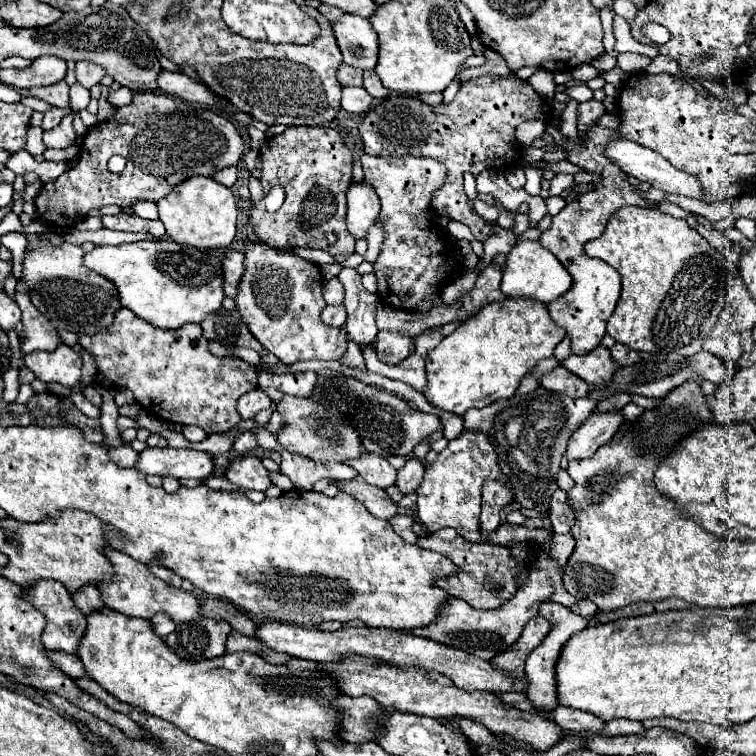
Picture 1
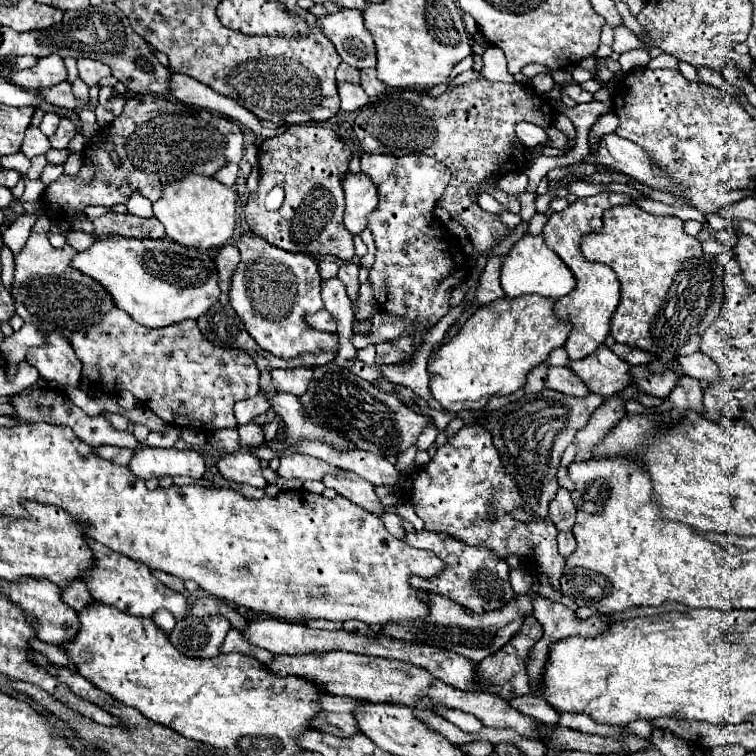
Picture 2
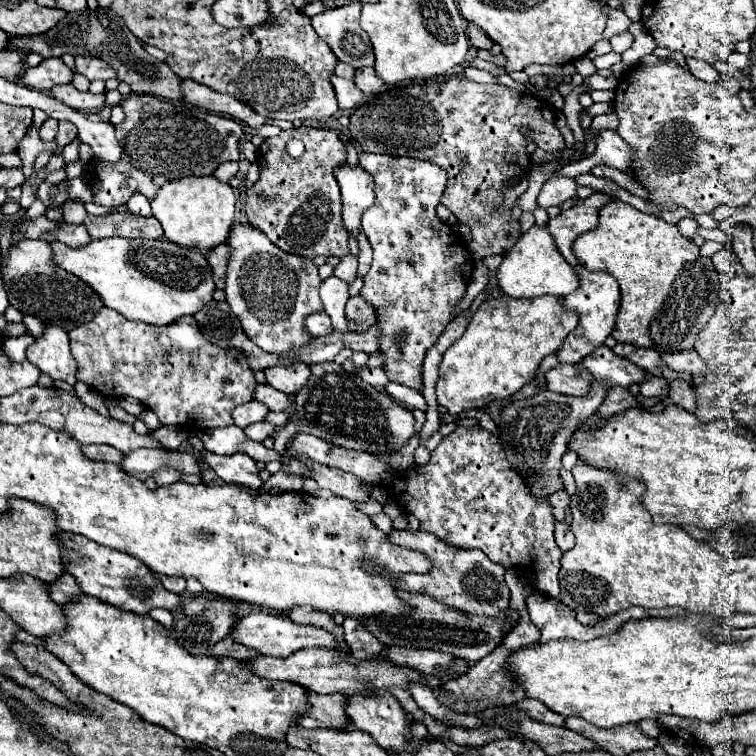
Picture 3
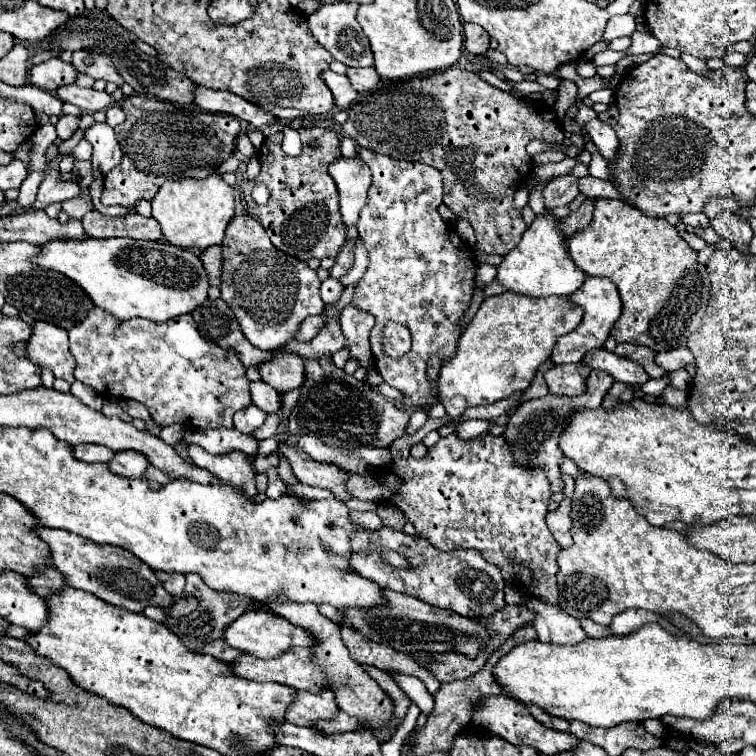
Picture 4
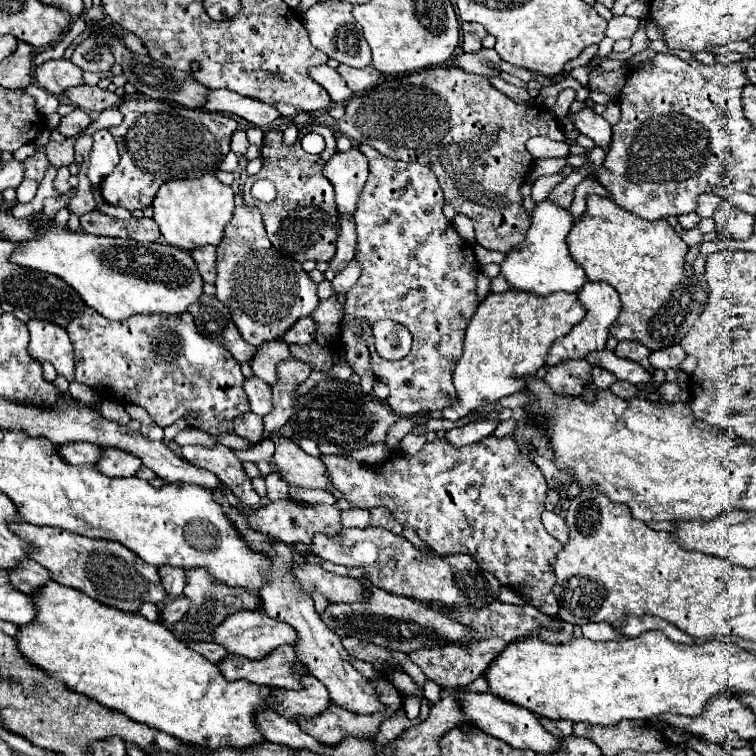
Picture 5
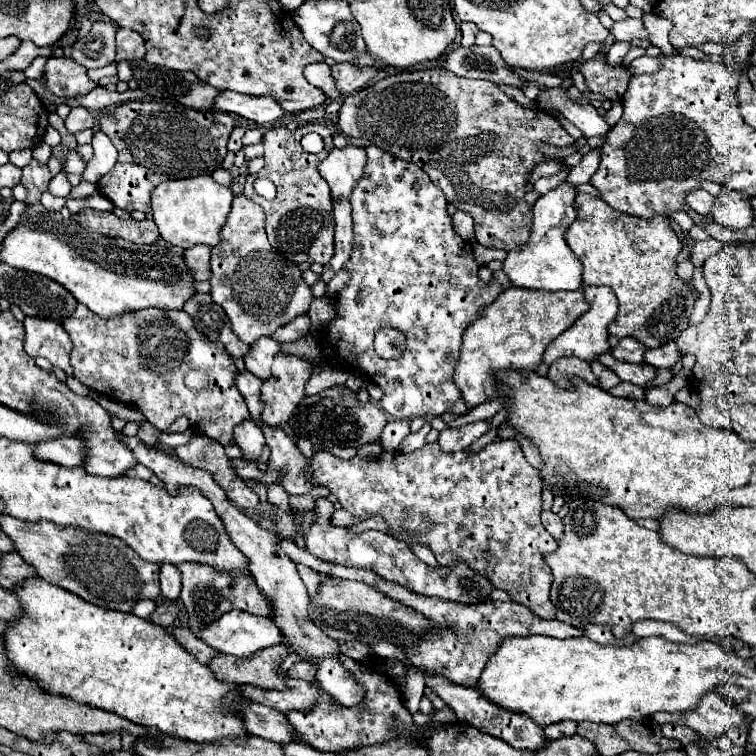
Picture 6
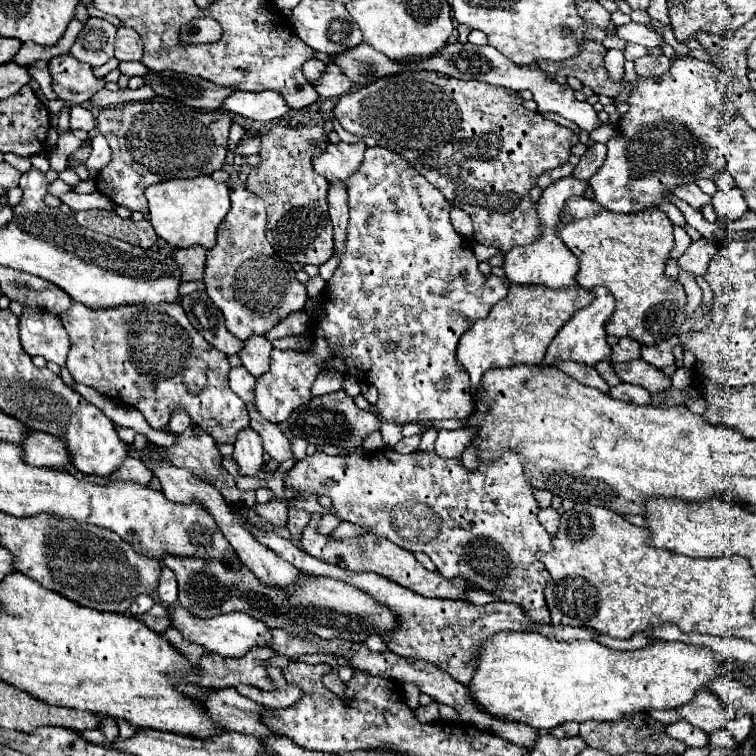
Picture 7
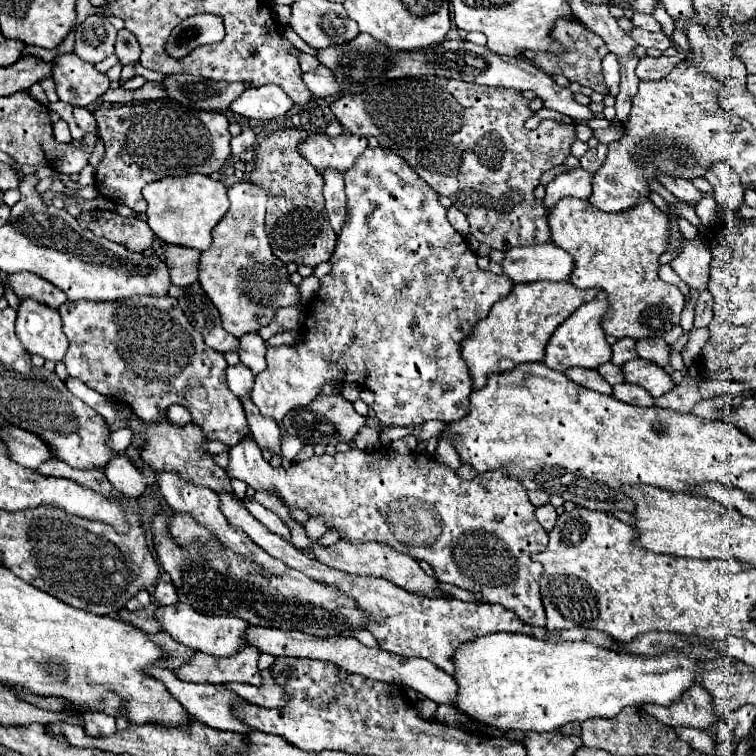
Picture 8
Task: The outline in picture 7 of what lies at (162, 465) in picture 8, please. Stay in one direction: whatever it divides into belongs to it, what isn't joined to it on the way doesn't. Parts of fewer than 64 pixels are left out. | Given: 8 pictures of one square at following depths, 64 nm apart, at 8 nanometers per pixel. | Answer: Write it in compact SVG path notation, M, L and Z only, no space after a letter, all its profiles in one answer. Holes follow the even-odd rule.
M190 426L186 428L180 436L178 436L178 442L170 448L164 450L166 458L170 462L174 462L174 466L178 468L188 468L192 472L196 472L200 478L206 478L206 482L212 482L226 498L228 504L234 504L234 506L254 506L256 504L256 494L254 490L240 490L234 482L234 478L228 474L228 470L222 466L222 454L218 450L218 444L214 444L214 438L210 434L206 434L204 430L200 430L198 426Z

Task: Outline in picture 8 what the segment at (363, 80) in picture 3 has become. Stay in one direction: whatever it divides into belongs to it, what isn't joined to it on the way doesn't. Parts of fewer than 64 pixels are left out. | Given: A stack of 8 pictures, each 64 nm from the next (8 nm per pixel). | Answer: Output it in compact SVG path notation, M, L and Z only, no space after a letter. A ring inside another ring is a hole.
M320 66L314 72L302 74L302 78L316 98L332 98L332 96L338 96L340 92L344 92L344 88L340 88L332 70L326 66Z

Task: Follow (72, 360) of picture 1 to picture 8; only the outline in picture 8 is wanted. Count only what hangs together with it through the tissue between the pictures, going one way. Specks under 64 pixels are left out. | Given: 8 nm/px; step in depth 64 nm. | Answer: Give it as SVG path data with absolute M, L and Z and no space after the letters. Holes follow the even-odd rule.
M22 300L18 308L16 334L30 354L60 362L68 350L68 338L62 330L62 318L42 302Z

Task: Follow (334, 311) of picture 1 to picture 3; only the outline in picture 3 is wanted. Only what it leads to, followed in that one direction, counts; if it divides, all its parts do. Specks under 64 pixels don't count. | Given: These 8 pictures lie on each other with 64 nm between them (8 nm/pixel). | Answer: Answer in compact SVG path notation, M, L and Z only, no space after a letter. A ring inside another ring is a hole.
M316 312L316 314L310 314L306 318L306 328L312 336L326 336L326 334L332 334L334 332L334 326L328 318L328 314L324 312Z

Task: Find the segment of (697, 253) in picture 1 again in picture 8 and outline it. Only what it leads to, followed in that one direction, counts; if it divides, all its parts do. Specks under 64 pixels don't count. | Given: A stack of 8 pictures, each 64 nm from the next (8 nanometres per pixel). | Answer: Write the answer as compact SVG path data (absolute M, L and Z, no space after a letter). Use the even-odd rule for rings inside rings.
M562 198L548 224L552 240L572 254L574 272L570 282L578 288L602 288L608 294L610 314L602 318L602 330L614 338L660 338L680 322L684 294L678 286L660 280L658 258L668 250L670 220L648 198L626 212L608 214L588 200Z

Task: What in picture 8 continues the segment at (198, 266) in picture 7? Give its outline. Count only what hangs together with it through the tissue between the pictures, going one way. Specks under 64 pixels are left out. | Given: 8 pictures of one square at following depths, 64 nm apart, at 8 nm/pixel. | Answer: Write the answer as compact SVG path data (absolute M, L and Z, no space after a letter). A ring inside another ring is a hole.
M164 244L166 262L170 266L172 282L176 286L190 286L198 282L198 264L200 264L200 250Z

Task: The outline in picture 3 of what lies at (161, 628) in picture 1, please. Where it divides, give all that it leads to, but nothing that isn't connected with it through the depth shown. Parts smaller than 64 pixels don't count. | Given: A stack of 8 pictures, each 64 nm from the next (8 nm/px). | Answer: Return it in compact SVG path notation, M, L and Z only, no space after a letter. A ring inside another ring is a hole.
M156 608L156 610L152 610L152 614L148 614L148 616L154 618L156 622L160 622L164 628L172 628L172 624L174 624L172 612L170 612L170 610L164 610L164 608Z

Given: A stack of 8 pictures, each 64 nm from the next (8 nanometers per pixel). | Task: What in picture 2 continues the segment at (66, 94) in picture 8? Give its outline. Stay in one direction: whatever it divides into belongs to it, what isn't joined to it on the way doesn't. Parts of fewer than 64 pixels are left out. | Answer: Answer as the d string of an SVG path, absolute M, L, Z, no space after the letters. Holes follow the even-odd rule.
M60 56L40 58L36 66L28 70L10 70L10 82L22 86L26 90L40 90L66 80L66 66Z

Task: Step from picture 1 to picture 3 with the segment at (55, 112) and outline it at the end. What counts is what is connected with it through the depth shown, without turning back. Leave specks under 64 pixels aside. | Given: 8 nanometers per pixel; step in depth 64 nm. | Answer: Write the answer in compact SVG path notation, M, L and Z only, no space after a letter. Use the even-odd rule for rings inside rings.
M48 118L48 120L40 126L40 138L50 142L50 140L54 140L56 130L58 130L58 122L56 122L56 120L52 120L52 118Z

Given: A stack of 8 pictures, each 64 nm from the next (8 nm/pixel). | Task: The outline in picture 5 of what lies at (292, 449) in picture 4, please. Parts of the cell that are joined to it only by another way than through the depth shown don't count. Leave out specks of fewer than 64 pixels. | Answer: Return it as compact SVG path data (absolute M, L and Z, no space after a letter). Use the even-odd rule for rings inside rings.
M270 436L276 442L276 452L274 452L274 462L276 462L276 472L282 474L290 484L302 486L302 488L322 488L332 492L336 498L344 498L340 490L334 488L332 480L326 474L326 466L320 458L312 458L304 450L300 450L298 444L284 436Z

